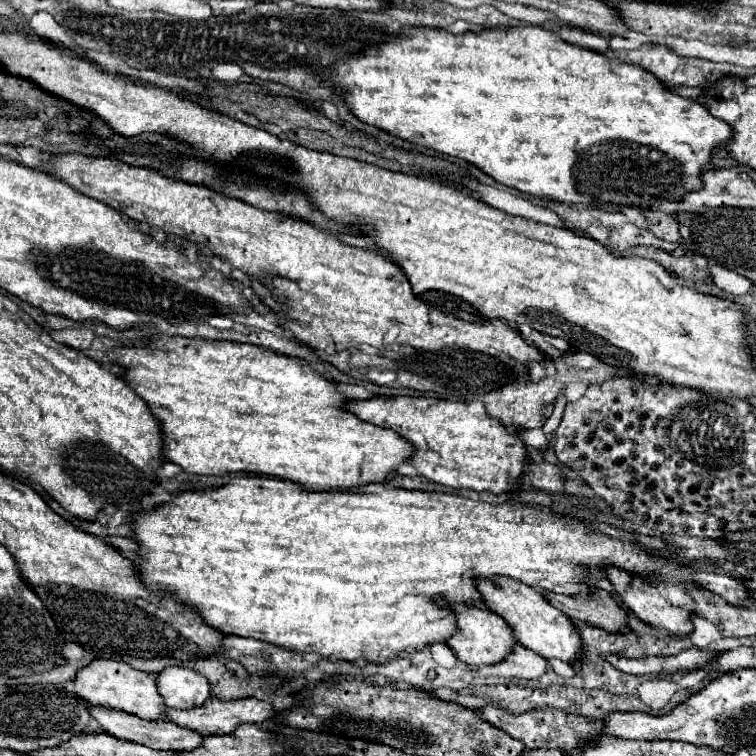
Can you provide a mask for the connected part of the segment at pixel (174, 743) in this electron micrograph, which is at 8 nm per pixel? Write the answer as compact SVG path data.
M88 705L88 711L98 721L100 729L106 735L116 737L116 739L124 739L124 741L132 741L132 743L140 743L140 745L146 745L146 747L158 749L158 751L184 751L184 749L194 749L204 739L198 733L192 733L190 729L180 729L178 725L172 725L170 721L164 721L164 719L146 721L146 719L136 717L136 715L128 715L128 713L122 713L118 709L106 709L106 707L100 707L100 705L98 707L92 707L92 709Z

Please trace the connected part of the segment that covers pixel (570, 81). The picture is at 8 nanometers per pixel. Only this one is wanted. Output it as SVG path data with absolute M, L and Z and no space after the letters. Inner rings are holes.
M532 25L492 27L480 33L468 31L460 35L452 35L448 31L432 29L432 27L412 27L412 29L404 27L404 31L398 33L396 37L380 45L366 47L360 55L352 55L344 65L328 67L324 71L324 81L330 81L342 93L348 111L356 115L362 123L374 125L394 137L400 137L410 143L418 143L422 147L434 149L448 157L464 159L470 165L476 165L486 175L490 175L494 181L518 189L520 193L528 193L540 199L552 199L568 205L584 203L588 207L602 207L616 211L622 207L646 209L646 205L650 203L678 201L680 197L684 197L684 193L700 189L700 173L704 165L708 165L710 153L732 137L732 127L728 123L712 117L702 103L670 93L666 85L660 85L660 81L656 81L656 77L652 77L650 73L644 73L644 69L620 63L618 59L610 59L590 49L570 45L564 39L560 39L556 33Z

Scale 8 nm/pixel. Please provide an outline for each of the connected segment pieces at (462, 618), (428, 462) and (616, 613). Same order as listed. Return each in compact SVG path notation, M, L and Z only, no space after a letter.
M452 603L448 605L452 609L452 613L456 615L456 633L446 641L446 645L454 651L454 655L464 661L470 667L482 667L482 665L494 665L500 663L502 659L506 659L506 655L512 651L512 647L516 645L516 639L512 637L512 631L508 629L506 621L500 619L496 613L488 611L488 609L480 609L476 605L460 605L460 603Z
M372 397L364 401L348 401L346 411L358 419L378 427L396 431L402 439L410 441L414 453L410 465L428 481L452 487L490 493L512 493L514 481L520 479L526 465L526 447L522 439L504 429L500 421L492 421L484 413L480 401L446 401L434 397Z
M590 587L588 595L558 595L544 593L550 605L560 609L574 621L584 621L592 627L616 633L626 627L626 613L612 599L608 587Z

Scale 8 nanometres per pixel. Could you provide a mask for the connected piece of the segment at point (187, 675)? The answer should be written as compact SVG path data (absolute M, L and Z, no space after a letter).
M166 667L158 673L156 687L166 707L190 709L210 697L210 683L186 667Z

